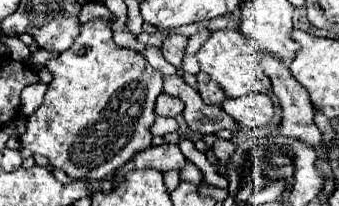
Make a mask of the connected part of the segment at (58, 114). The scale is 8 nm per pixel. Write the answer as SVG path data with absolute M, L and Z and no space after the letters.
M93 18L85 22L73 46L45 62L53 80L47 86L43 104L27 118L25 132L19 138L23 148L49 158L51 166L65 170L73 180L111 178L111 174L131 160L133 154L151 146L149 126L155 120L155 100L163 92L163 76L149 66L141 52L121 48L113 42L111 22L111 18Z

